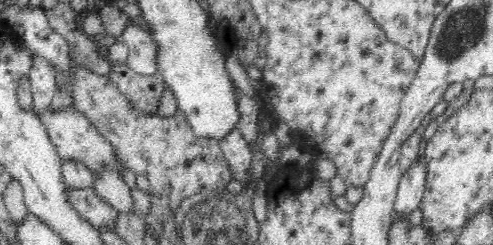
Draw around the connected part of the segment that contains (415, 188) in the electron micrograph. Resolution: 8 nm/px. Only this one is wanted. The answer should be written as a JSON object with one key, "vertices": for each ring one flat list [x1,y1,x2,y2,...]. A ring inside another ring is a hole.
{"vertices":[[421,157,412,166,404,173,398,186,394,201,396,216,409,217,419,207,425,191,427,169,424,159]]}

